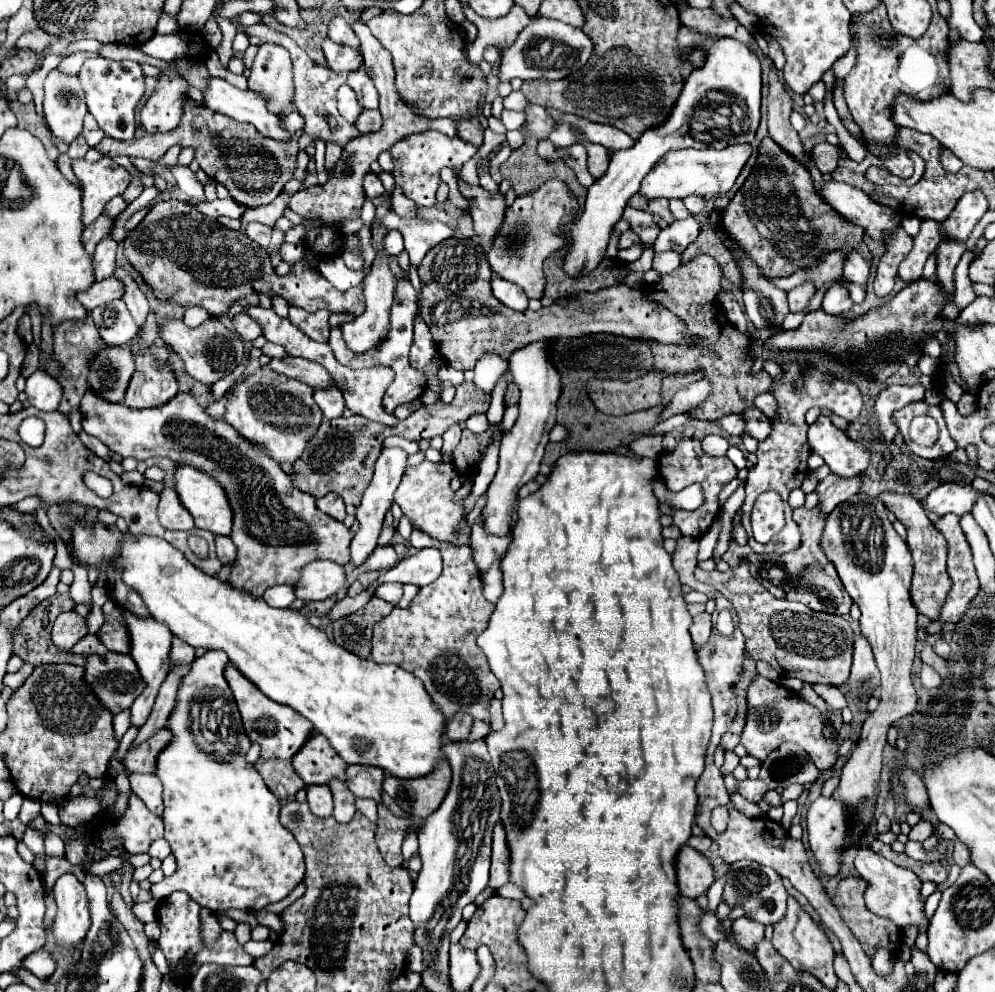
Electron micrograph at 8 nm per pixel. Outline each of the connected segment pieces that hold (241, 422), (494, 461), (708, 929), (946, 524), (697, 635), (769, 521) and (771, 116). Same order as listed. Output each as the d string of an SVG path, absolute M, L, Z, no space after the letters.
M262 366L258 372L240 382L234 394L228 398L224 420L250 442L264 446L264 450L276 462L292 464L302 456L308 440L318 430L322 412L312 398L310 386L276 374L268 366Z
M500 438L494 440L494 442L488 446L486 456L484 456L482 462L478 464L478 472L476 472L474 482L472 482L472 490L470 490L470 494L464 498L464 512L466 512L466 514L476 506L478 498L486 492L490 480L492 480L494 474L496 474L496 466L498 466L498 446L500 446Z
M702 914L700 922L698 922L698 928L700 928L700 932L702 932L706 938L710 938L712 942L730 938L730 934L726 934L724 930L718 928L718 920L716 920L714 914Z
M946 514L936 522L936 526L948 542L948 574L954 582L946 604L942 606L940 622L958 622L978 592L978 576L974 574L972 552L958 524L958 516Z
M702 612L702 614L694 616L694 624L690 626L690 634L692 634L692 640L694 640L696 648L700 648L708 642L710 630L712 630L712 616L708 612Z
M767 491L756 500L751 512L753 537L766 544L774 534L784 528L784 502L776 491Z
M772 66L772 70L770 70L770 86L768 88L770 88L770 92L768 92L768 132L786 152L796 156L806 166L808 156L804 154L798 132L790 124L790 114L792 114L794 102L788 94L786 86L778 80L776 66Z

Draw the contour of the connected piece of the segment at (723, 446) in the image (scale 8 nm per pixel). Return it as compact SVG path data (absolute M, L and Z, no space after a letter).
M710 434L710 436L706 436L706 438L702 440L702 450L704 450L706 454L712 454L712 456L724 456L726 450L728 450L728 440L726 440L724 436L714 436L714 434Z

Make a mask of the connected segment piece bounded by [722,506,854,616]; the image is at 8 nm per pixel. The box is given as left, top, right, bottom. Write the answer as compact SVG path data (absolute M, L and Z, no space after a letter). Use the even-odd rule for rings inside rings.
M800 506L794 510L792 518L800 520L798 524L800 524L800 534L802 534L802 542L796 550L792 550L788 554L756 554L756 552L752 552L752 548L748 544L740 546L732 538L722 560L728 562L730 566L736 566L742 556L748 556L750 564L752 564L750 566L752 576L776 598L796 600L796 602L802 602L802 604L810 606L812 610L820 610L820 612L830 612L830 614L840 614L840 616L848 614L854 600L850 598L850 594L846 594L846 590L838 578L838 572L834 570L834 564L826 558L826 552L822 550L822 544L820 544L820 536L822 536L828 516L820 512L820 506L814 506L810 510Z

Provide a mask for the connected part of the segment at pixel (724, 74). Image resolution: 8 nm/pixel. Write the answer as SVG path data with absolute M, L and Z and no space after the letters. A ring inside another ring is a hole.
M718 38L706 50L704 64L694 68L684 80L682 94L670 110L662 126L652 126L626 150L614 150L610 154L608 170L588 188L586 208L578 220L566 226L572 238L572 248L566 254L564 270L572 276L586 274L598 266L606 254L610 230L622 218L628 200L640 190L640 182L650 172L650 168L668 150L682 148L726 148L730 144L752 142L758 122L760 122L760 60L748 44L734 38ZM710 90L720 90L724 94L708 94Z

